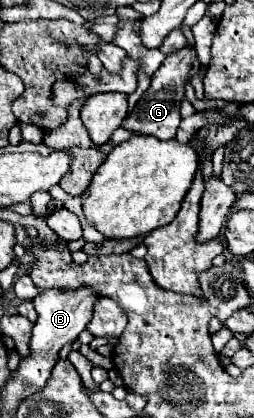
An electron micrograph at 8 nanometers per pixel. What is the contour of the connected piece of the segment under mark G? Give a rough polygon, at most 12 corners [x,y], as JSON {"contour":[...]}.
{"contour":[[195,50],[165,58],[123,120],[133,134],[175,138]]}

